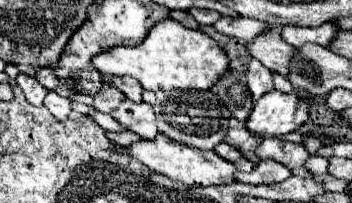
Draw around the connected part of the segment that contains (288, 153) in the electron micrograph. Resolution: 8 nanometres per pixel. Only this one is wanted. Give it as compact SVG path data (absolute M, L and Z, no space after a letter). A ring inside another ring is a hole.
M265 138L255 154L259 158L271 158L271 160L277 160L281 164L285 164L287 168L293 170L293 174L297 176L311 176L311 172L305 168L305 162L309 158L309 152L305 150L303 144L295 144L295 142L283 142L283 140L277 140L277 138Z

